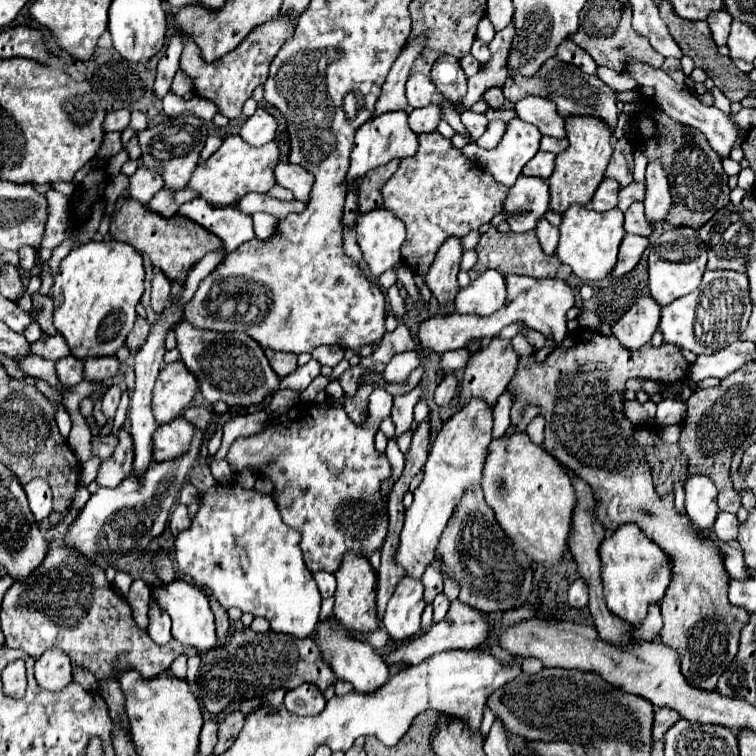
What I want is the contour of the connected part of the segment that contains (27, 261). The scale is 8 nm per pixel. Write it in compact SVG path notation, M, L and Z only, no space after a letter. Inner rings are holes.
M21 248L19 250L19 260L21 260L23 270L35 268L35 252L33 252L33 248Z

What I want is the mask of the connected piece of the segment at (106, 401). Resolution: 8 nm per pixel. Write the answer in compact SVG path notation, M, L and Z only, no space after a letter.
M111 386L107 390L107 394L103 396L103 402L101 402L101 412L107 416L107 418L113 418L115 416L115 410L119 406L119 398L121 398L121 388L119 386Z

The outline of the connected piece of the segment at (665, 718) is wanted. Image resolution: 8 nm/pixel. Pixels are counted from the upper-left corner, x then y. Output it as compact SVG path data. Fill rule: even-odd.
M655 708L653 710L655 718L653 718L653 738L663 738L663 734L681 718L675 710L671 708Z

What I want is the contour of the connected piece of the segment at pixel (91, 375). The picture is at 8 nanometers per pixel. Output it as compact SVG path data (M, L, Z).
M101 356L85 360L85 380L107 382L119 372L119 360L115 356Z

